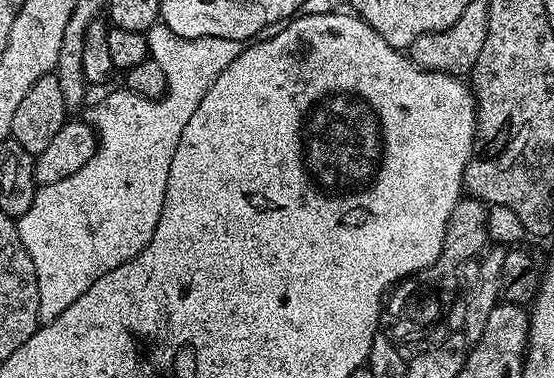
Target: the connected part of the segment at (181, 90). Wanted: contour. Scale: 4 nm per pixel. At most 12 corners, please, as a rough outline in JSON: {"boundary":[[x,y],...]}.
{"boundary":[[144,34],[165,94],[17,216],[51,323],[150,244],[180,133],[243,40]]}

